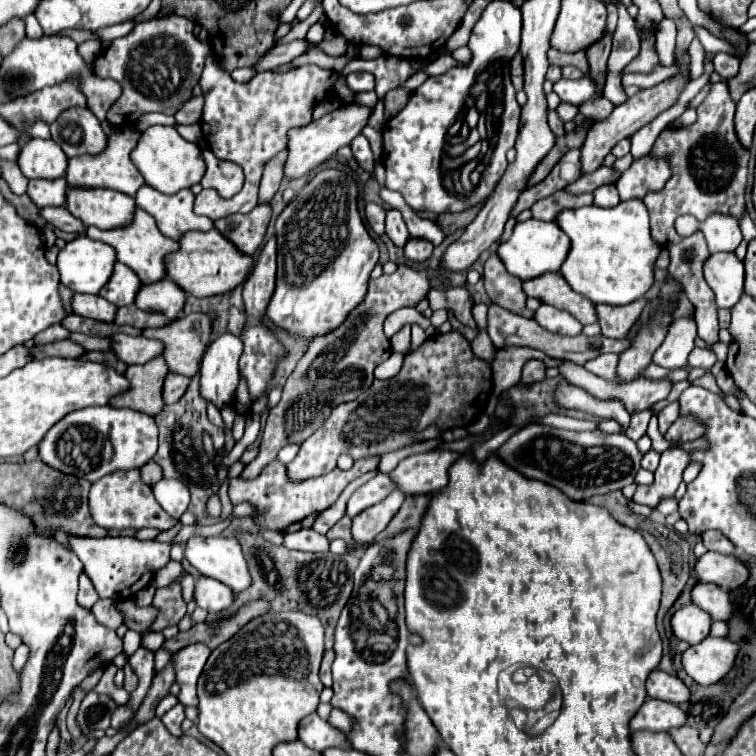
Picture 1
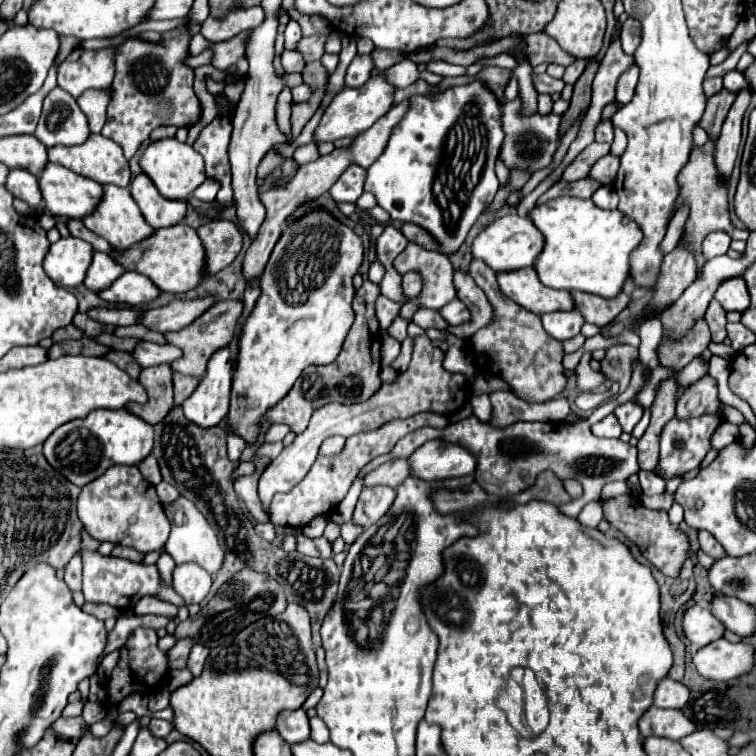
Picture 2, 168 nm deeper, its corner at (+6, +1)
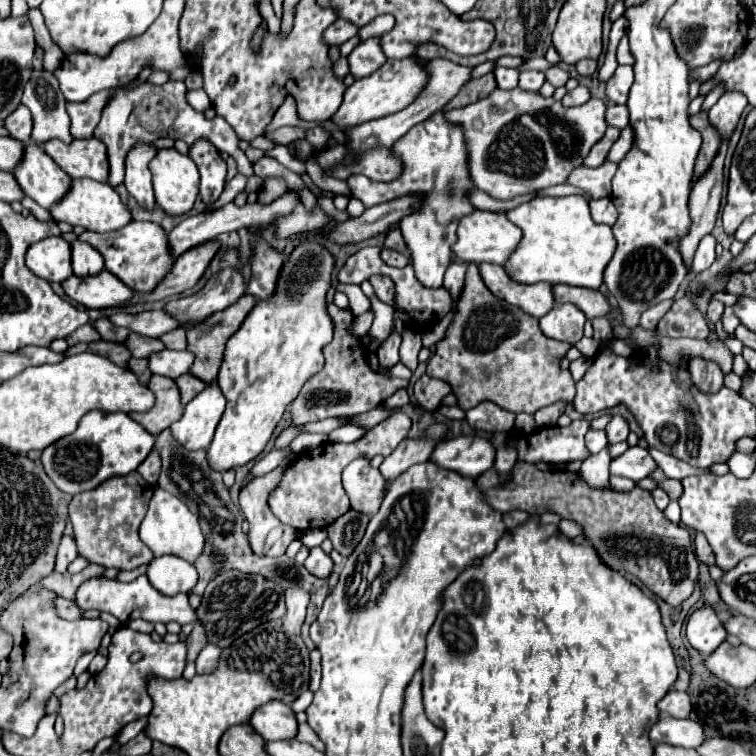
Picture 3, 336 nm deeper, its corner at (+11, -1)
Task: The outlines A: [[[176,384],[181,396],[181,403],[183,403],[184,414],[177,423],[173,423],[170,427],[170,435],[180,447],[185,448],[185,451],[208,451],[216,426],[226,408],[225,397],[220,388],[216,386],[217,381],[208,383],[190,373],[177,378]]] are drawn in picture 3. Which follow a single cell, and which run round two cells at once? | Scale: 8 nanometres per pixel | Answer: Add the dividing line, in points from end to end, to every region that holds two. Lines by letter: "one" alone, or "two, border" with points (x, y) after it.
A: two, border (210, 385), (197, 393), (184, 407)

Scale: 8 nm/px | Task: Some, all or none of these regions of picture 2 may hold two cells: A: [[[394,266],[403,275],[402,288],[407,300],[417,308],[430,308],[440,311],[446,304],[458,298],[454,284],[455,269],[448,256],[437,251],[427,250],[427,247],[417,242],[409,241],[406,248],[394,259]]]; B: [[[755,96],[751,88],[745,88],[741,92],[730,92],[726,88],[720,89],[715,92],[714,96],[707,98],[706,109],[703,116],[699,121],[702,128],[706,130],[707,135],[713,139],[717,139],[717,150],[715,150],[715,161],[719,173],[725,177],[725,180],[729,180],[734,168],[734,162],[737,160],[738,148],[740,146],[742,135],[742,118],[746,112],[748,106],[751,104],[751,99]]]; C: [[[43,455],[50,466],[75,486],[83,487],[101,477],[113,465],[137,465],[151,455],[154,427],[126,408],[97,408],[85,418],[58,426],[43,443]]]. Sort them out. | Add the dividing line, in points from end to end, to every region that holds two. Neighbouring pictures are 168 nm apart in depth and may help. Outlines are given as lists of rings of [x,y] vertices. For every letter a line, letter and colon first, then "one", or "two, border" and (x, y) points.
A: two, border (403, 275), (408, 270), (415, 269), (421, 274), (423, 279), (421, 292), (411, 300)
B: two, border (739, 93), (725, 115), (716, 138)
C: one

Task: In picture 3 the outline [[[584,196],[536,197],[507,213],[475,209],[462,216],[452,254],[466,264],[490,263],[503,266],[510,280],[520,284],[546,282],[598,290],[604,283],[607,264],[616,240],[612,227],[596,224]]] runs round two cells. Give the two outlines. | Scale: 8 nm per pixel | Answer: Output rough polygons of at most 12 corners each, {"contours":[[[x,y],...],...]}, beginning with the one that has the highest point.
{"contours":[[[578,195],[506,213],[522,232],[503,265],[520,284],[599,289],[612,227]],[[506,213],[458,221],[458,261],[505,265],[522,237]]]}

